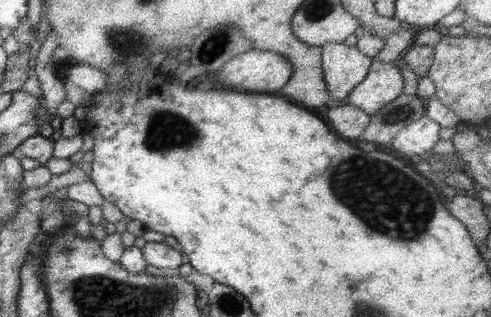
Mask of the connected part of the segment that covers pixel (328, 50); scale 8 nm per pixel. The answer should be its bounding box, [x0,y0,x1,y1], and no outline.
[320,43,373,104]

